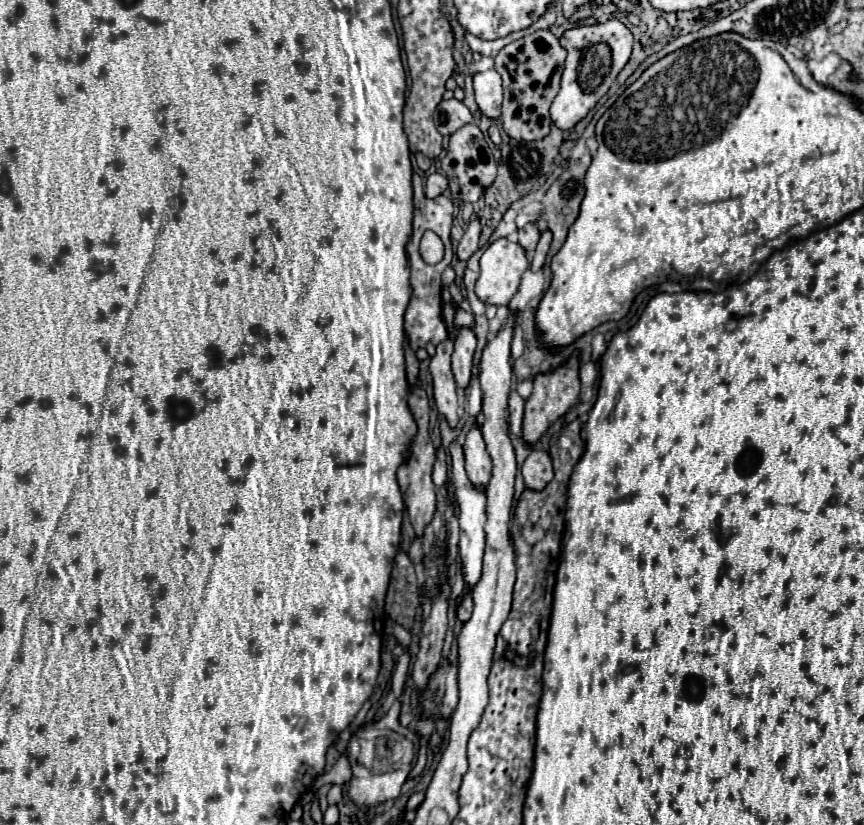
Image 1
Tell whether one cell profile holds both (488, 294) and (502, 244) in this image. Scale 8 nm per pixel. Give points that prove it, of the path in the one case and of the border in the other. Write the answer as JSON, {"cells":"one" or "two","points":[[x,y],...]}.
{"cells":"one","points":[[485,288]]}

